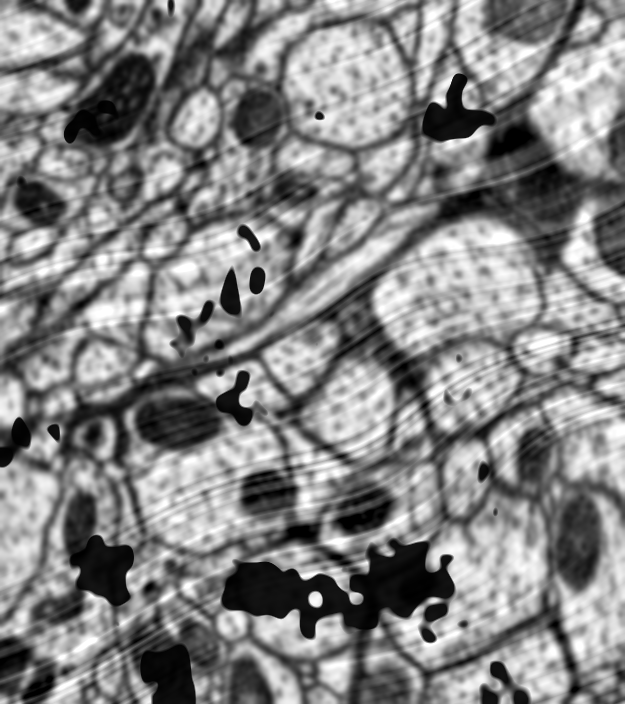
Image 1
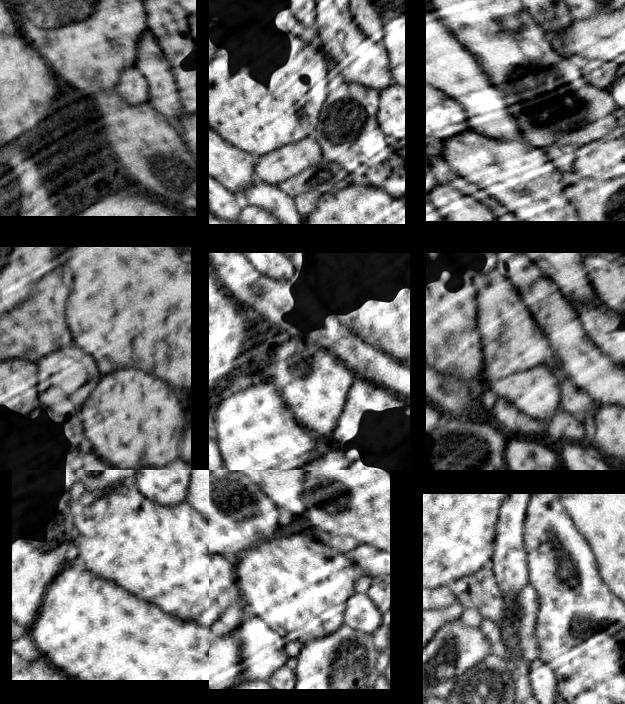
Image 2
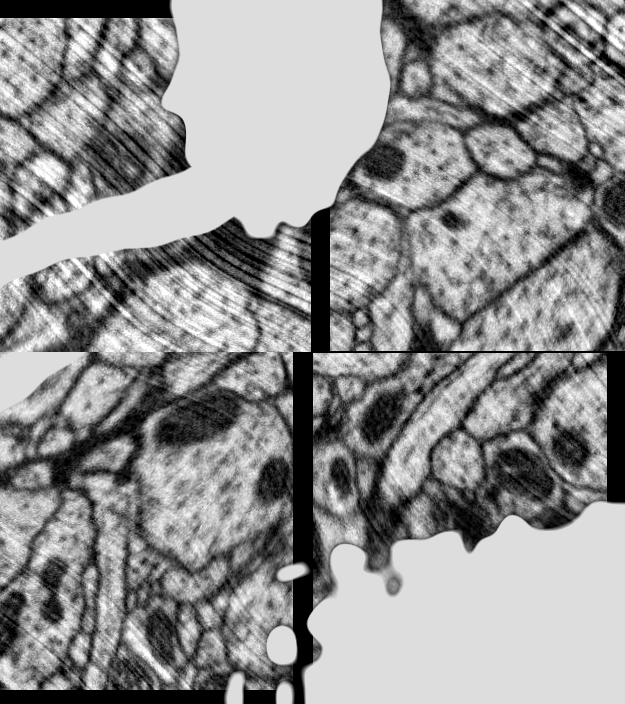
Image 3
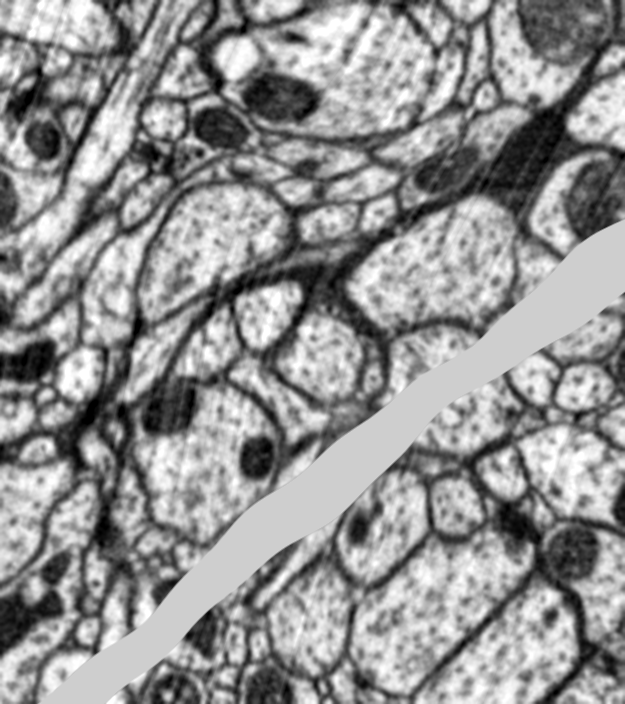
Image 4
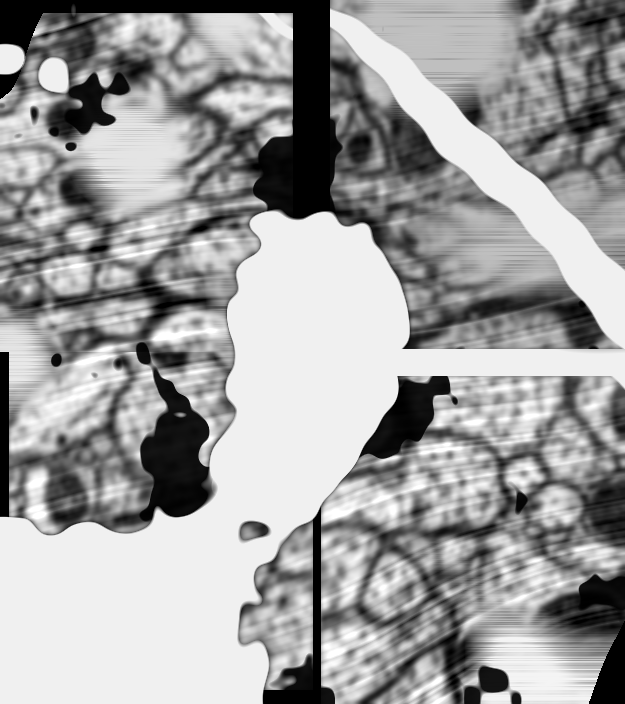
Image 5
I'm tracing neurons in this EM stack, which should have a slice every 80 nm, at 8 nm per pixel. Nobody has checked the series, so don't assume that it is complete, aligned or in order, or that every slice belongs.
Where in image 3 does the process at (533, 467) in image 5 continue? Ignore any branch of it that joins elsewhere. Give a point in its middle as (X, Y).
(578, 30)

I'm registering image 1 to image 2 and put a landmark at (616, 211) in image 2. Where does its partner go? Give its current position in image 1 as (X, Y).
(42, 206)

